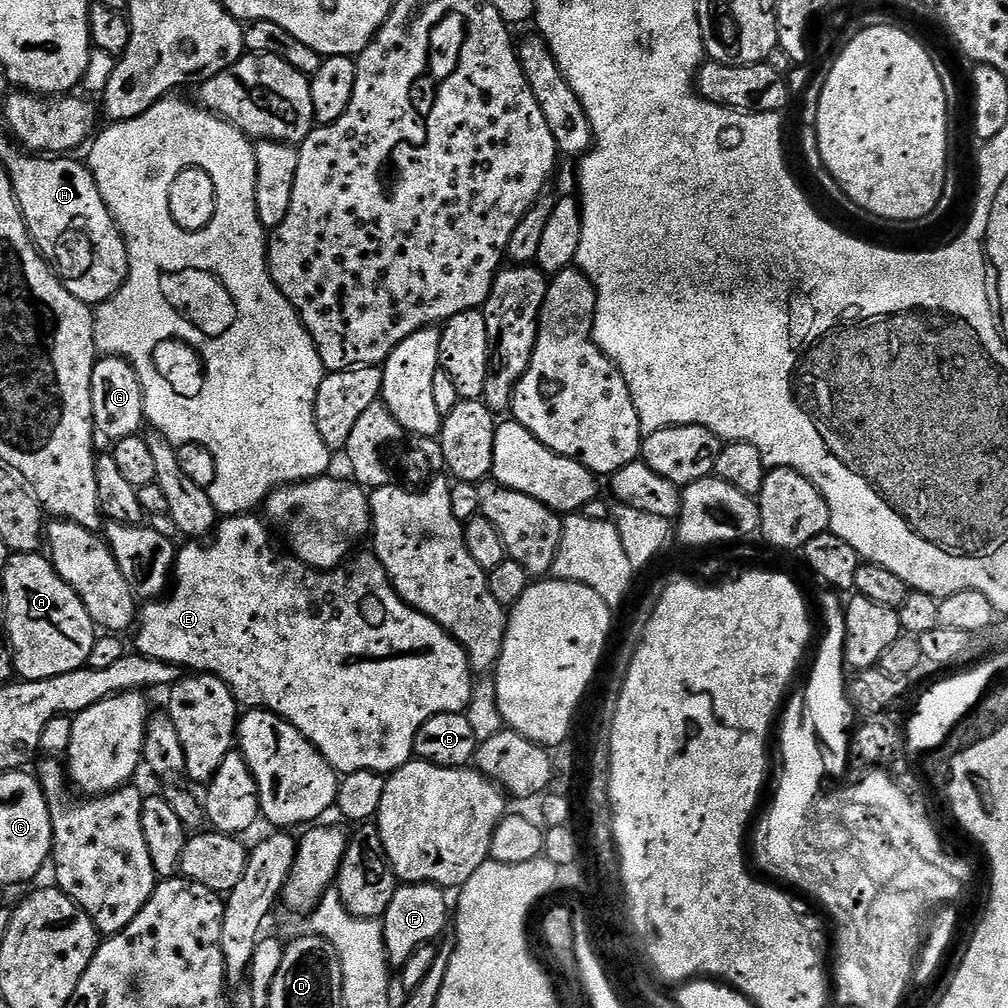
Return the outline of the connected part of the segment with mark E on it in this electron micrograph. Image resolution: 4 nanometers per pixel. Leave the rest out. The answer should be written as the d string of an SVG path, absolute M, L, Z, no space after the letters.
M256 514L223 517L207 542L188 542L185 543L188 544L185 548L181 547L177 551L170 591L163 598L153 599L139 609L138 623L134 628L135 651L142 656L177 664L182 670L214 675L228 684L230 691L236 695L237 705L248 710L266 708L284 720L289 720L317 748L322 758L330 762L330 766L335 768L337 773L358 770L370 770L381 774L397 772L403 764L413 759L412 740L425 722L434 718L434 714L464 712L467 709L474 673L468 664L468 655L464 653L464 647L446 630L442 630L438 622L414 610L392 589L392 583L382 562L371 551L362 553L360 557L357 555L351 562L339 568L331 570L311 568L309 564L302 563L287 551L279 552L272 545L272 536L268 533L269 525L263 519L260 521L258 517Z

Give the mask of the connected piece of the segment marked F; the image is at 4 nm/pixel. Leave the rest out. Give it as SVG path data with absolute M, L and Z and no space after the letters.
M405 884L396 889L386 914L382 917L382 934L388 955L388 963L393 969L403 968L414 955L414 950L439 941L444 931L450 928L450 900L447 900L445 889L436 884Z

